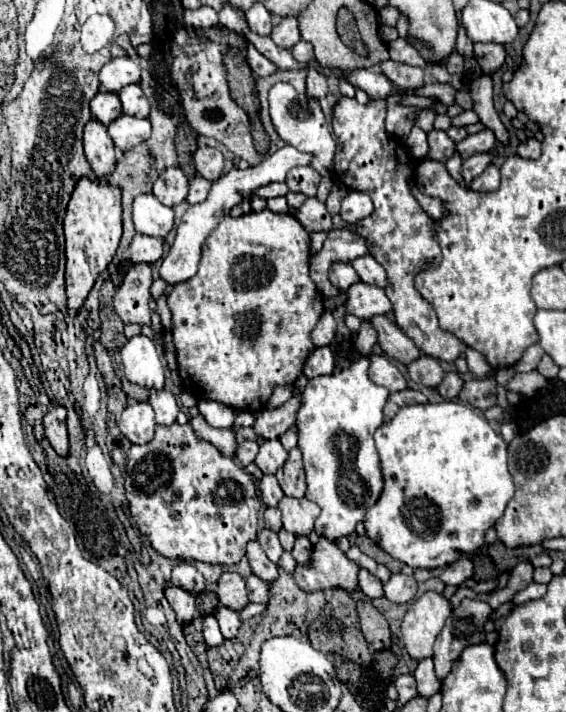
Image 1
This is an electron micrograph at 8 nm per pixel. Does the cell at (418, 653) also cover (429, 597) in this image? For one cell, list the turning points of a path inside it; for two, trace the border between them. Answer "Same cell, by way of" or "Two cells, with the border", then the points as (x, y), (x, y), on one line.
Same cell, by way of (420, 625)

